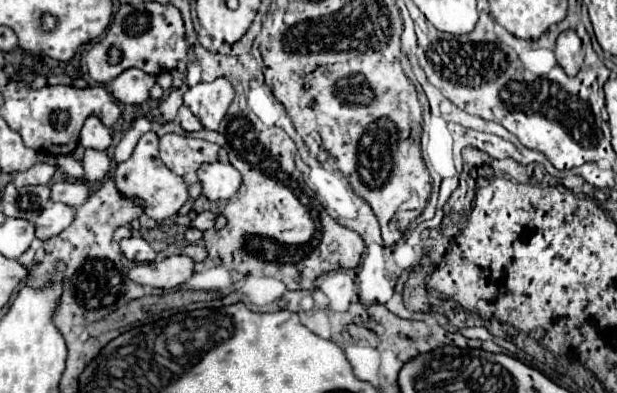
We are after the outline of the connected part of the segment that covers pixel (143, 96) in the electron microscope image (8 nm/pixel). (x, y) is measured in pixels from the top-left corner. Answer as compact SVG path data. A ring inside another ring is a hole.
M135 67L123 71L111 83L111 93L125 105L141 105L149 99L149 89L153 87L155 77L139 71Z

